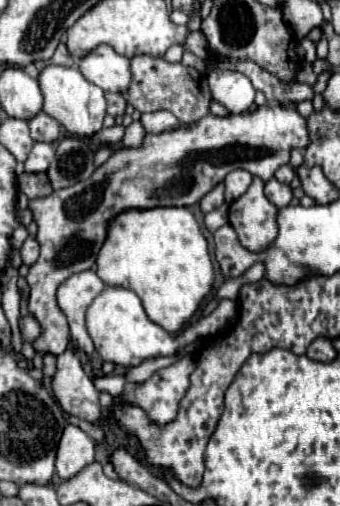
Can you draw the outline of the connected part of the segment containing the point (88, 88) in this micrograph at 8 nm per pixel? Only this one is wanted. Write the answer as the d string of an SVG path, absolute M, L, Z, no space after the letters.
M48 65L38 77L38 83L44 93L44 113L58 119L68 133L76 137L90 137L102 129L106 115L106 97L100 87L86 81L86 77L76 67L58 67Z

